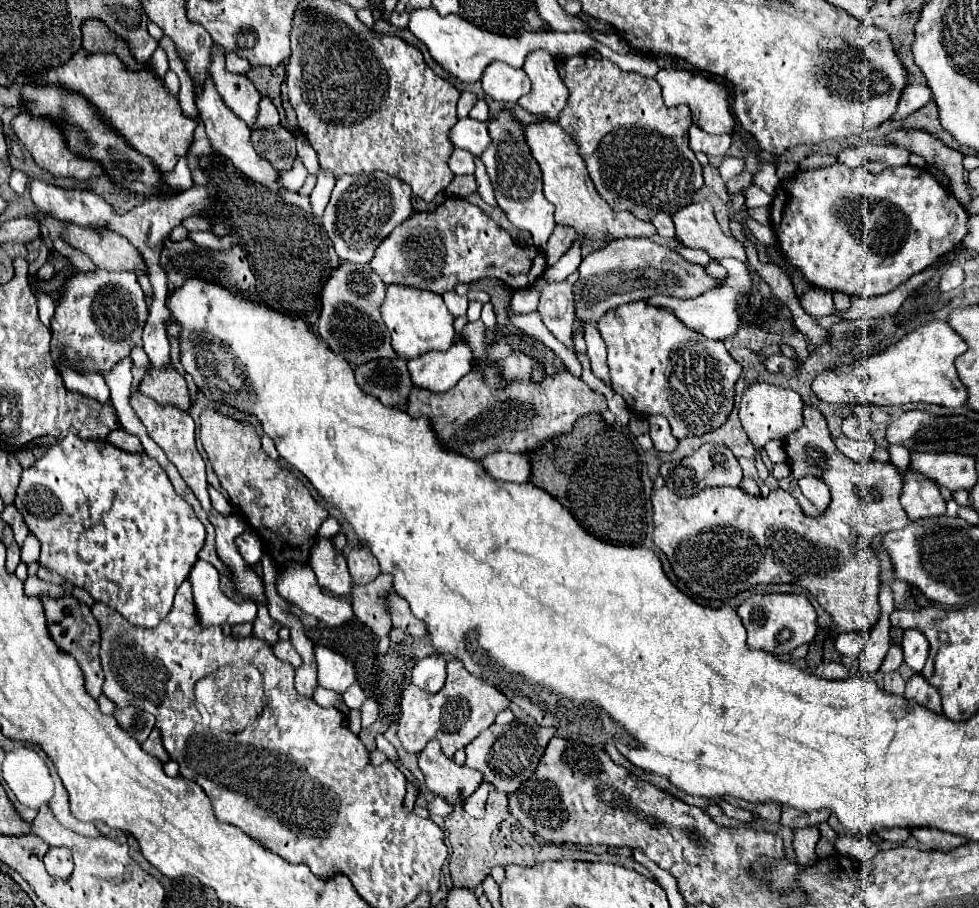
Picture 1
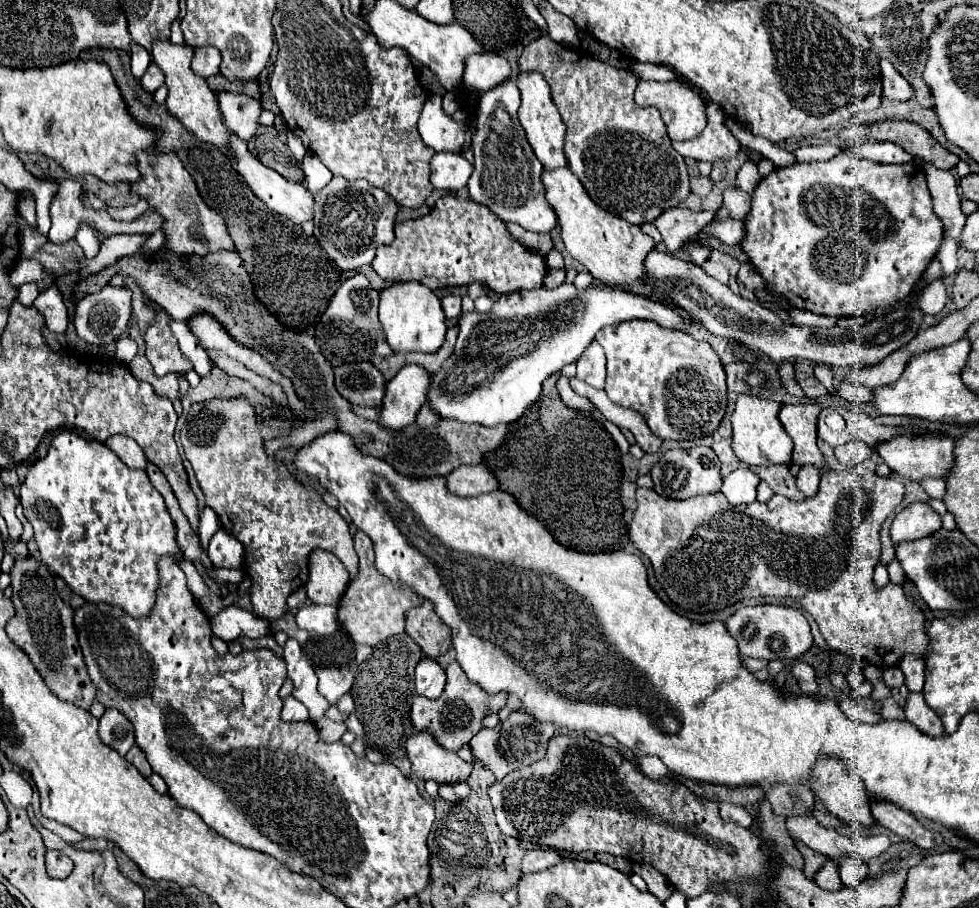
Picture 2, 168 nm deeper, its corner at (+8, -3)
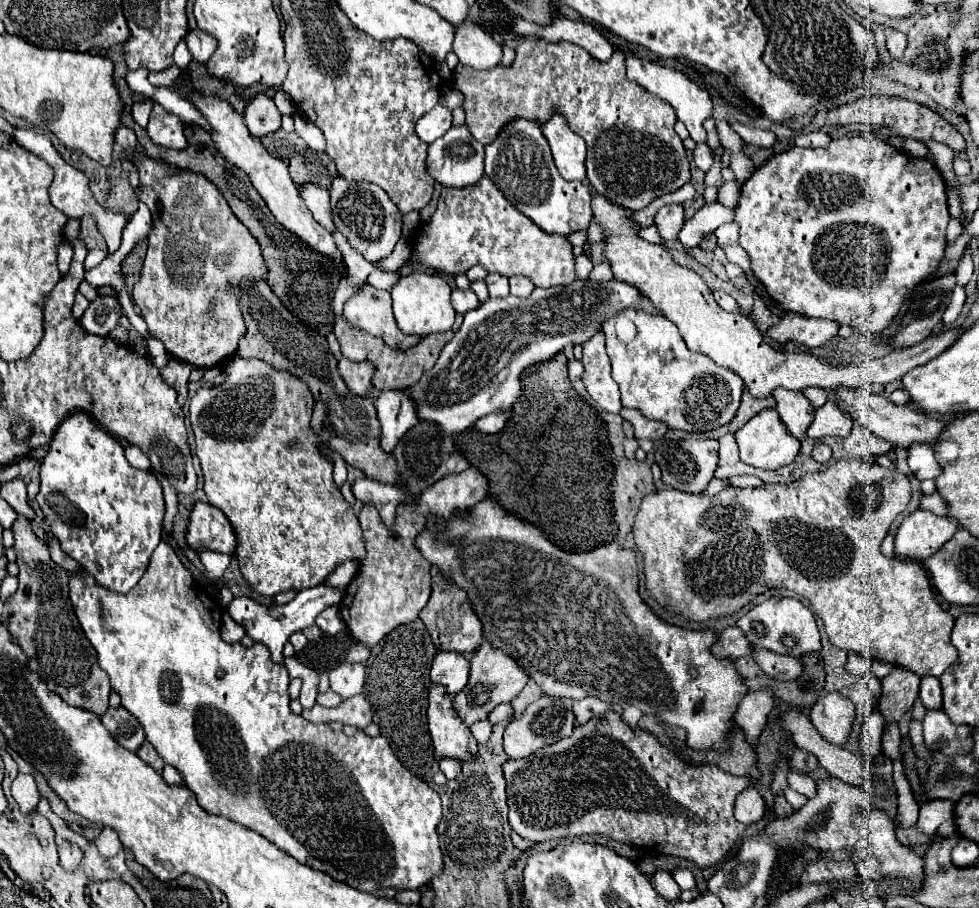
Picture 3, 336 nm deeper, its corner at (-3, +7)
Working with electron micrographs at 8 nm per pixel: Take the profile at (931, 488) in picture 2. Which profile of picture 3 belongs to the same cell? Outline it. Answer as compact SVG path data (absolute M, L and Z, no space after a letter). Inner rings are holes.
M914 443L908 449L908 465L912 469L912 473L918 479L936 479L942 473L942 467L938 465L936 457L934 457L934 449L932 445L918 445Z

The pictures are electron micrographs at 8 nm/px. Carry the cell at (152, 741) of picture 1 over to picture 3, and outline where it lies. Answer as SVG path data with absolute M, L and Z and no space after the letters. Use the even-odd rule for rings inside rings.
M144 741L142 747L140 747L136 753L138 753L150 767L154 767L158 773L164 769L164 761L162 761L162 757L156 753L156 749L154 749L148 741Z

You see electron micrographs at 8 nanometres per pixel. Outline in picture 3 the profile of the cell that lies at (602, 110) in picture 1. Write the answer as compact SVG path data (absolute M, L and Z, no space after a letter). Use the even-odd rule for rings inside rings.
M528 39L518 45L516 61L510 69L498 65L496 69L476 71L466 65L458 65L454 69L454 87L464 93L466 127L482 145L494 141L496 133L512 117L532 115L538 119L538 123L544 123L552 111L562 113L570 127L586 141L586 147L592 153L592 159L586 159L586 175L590 185L594 185L594 189L612 203L630 211L644 209L660 195L672 193L690 183L690 163L686 159L684 143L674 131L676 113L672 105L650 95L646 89L626 77L626 57L620 51L614 51L608 61L598 61L586 49L568 41L548 43L544 39Z

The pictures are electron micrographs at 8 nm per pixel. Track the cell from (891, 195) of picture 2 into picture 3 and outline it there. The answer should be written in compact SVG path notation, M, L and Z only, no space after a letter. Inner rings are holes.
M868 133L832 139L830 145L820 149L802 149L792 147L786 153L780 153L772 157L768 163L764 163L760 169L754 171L754 175L746 181L746 185L740 191L740 199L736 205L736 223L740 225L740 247L750 255L752 271L754 275L766 285L768 293L786 309L794 313L802 313L808 317L824 317L824 319L836 319L842 325L852 325L854 331L860 331L864 335L880 333L884 327L890 325L890 321L898 315L904 299L908 293L924 281L928 275L936 273L940 267L940 261L944 257L946 249L946 225L950 221L948 205L946 205L946 185L940 177L940 171L930 159L920 159L906 155L892 145L884 143L878 137L872 137Z

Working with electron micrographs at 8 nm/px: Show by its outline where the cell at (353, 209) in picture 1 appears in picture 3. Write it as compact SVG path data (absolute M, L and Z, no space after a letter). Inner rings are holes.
M336 175L328 193L332 221L348 239L348 243L354 249L360 249L368 261L380 261L382 257L388 257L402 235L402 213L396 209L396 205L392 205L392 199L386 195L386 191L368 181L346 181L342 175Z

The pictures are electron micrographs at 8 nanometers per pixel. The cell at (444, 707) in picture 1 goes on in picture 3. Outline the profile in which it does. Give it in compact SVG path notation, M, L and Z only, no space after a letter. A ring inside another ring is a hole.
M482 641L482 645L474 651L470 659L470 677L468 685L452 697L452 707L458 713L458 717L470 727L476 721L488 719L488 713L498 705L498 703L510 703L526 685L528 675L512 661L506 653L500 653L498 649L492 649L488 641Z

